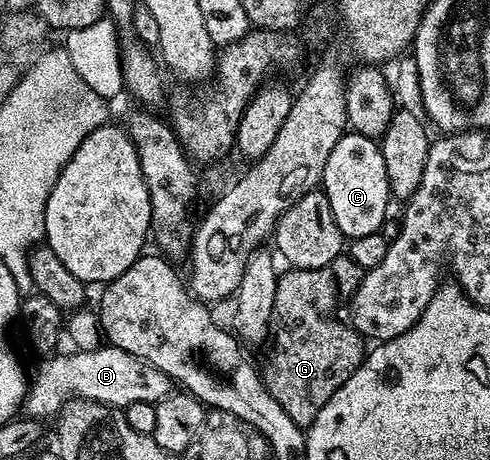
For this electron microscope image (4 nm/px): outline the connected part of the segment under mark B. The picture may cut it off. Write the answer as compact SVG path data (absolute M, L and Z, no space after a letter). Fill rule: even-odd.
M110 344L98 346L93 352L81 352L75 350L71 354L63 355L63 352L56 353L54 356L47 356L42 359L43 362L36 372L35 378L30 379L27 394L23 398L21 407L22 413L29 418L40 420L54 419L62 411L68 402L76 398L84 398L90 402L100 402L106 406L118 406L125 408L134 402L150 402L152 404L159 402L166 394L172 393L173 381L165 372L153 368L148 362L141 361L137 356L125 352L121 348Z

